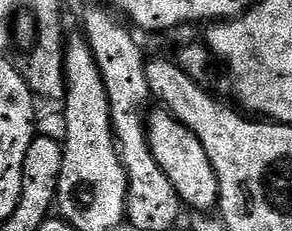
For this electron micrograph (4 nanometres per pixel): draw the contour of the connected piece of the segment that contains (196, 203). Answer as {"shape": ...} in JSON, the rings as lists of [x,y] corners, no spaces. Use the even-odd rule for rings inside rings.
{"shape":[[[155,108],[147,116],[146,134],[148,135],[148,147],[160,163],[160,171],[168,175],[172,187],[176,187],[176,195],[182,200],[183,206],[190,205],[194,211],[210,211],[217,206],[219,195],[219,181],[216,179],[215,168],[208,158],[208,151],[204,151],[204,143],[184,127],[167,109]]]}

